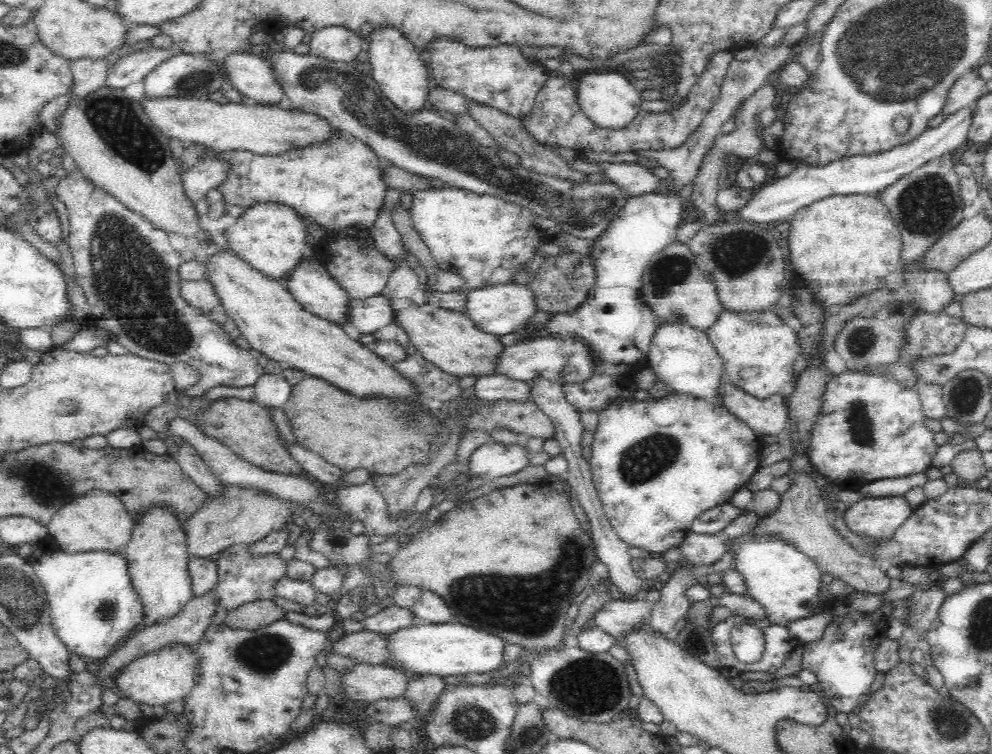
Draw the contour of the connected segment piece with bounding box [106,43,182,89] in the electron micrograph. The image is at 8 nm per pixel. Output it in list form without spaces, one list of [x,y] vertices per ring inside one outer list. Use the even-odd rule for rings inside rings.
[[[174,43],[169,49],[150,47],[148,50],[122,56],[107,68],[106,86],[125,89],[133,83],[142,82],[156,66],[176,54],[182,54],[182,50]]]

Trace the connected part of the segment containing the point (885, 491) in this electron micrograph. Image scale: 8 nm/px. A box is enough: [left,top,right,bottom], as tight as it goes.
[855,471,927,498]

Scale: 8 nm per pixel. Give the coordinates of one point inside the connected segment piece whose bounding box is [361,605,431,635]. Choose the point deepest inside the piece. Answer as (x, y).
(390, 619)

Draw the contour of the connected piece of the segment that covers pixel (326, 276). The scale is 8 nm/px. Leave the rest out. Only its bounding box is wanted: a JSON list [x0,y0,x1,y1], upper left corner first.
[282,258,351,325]

